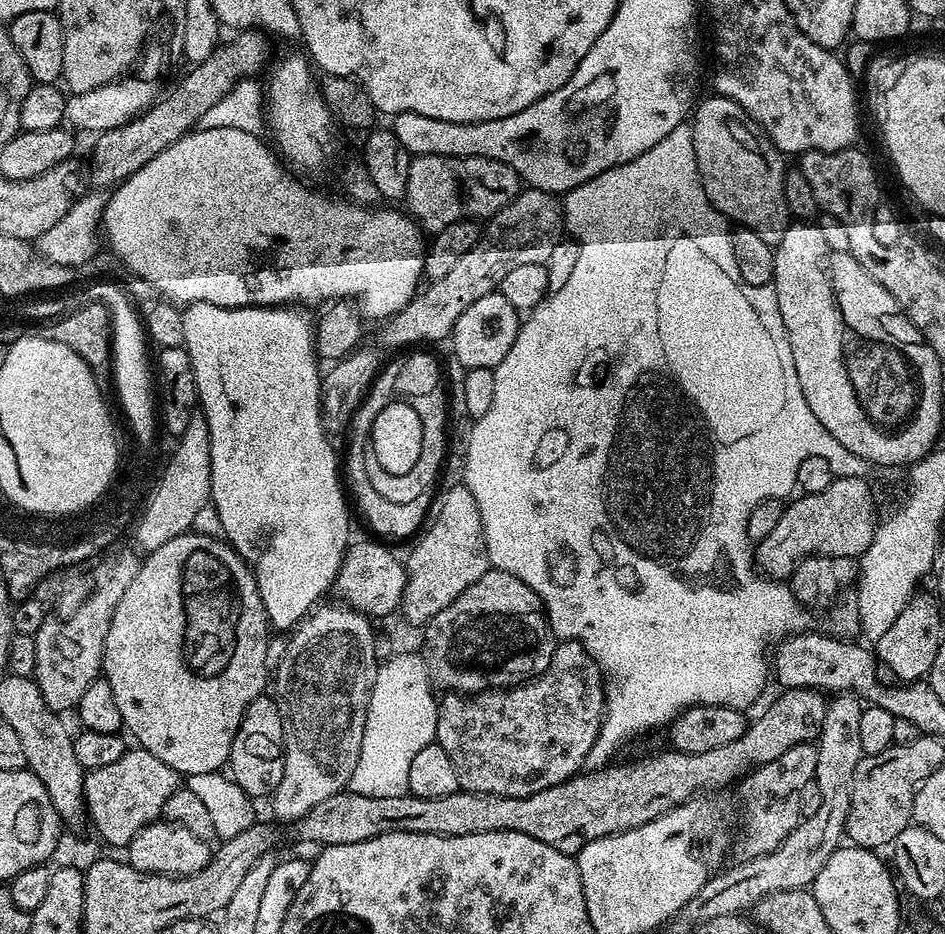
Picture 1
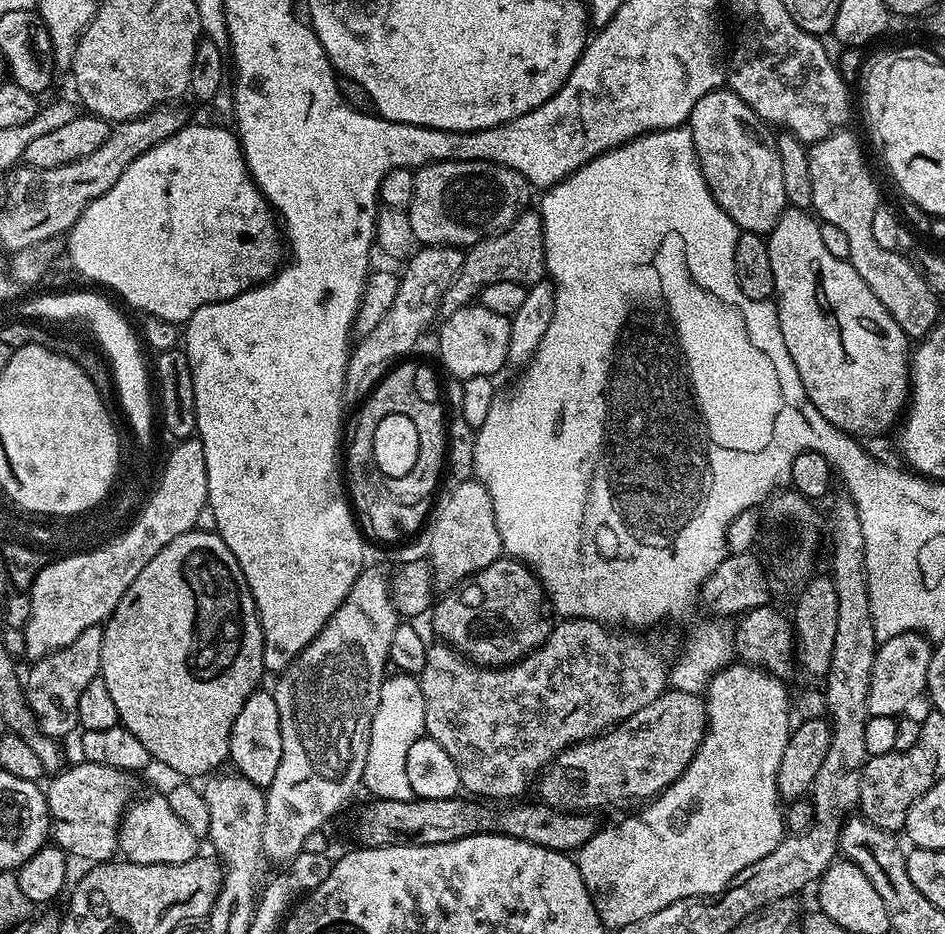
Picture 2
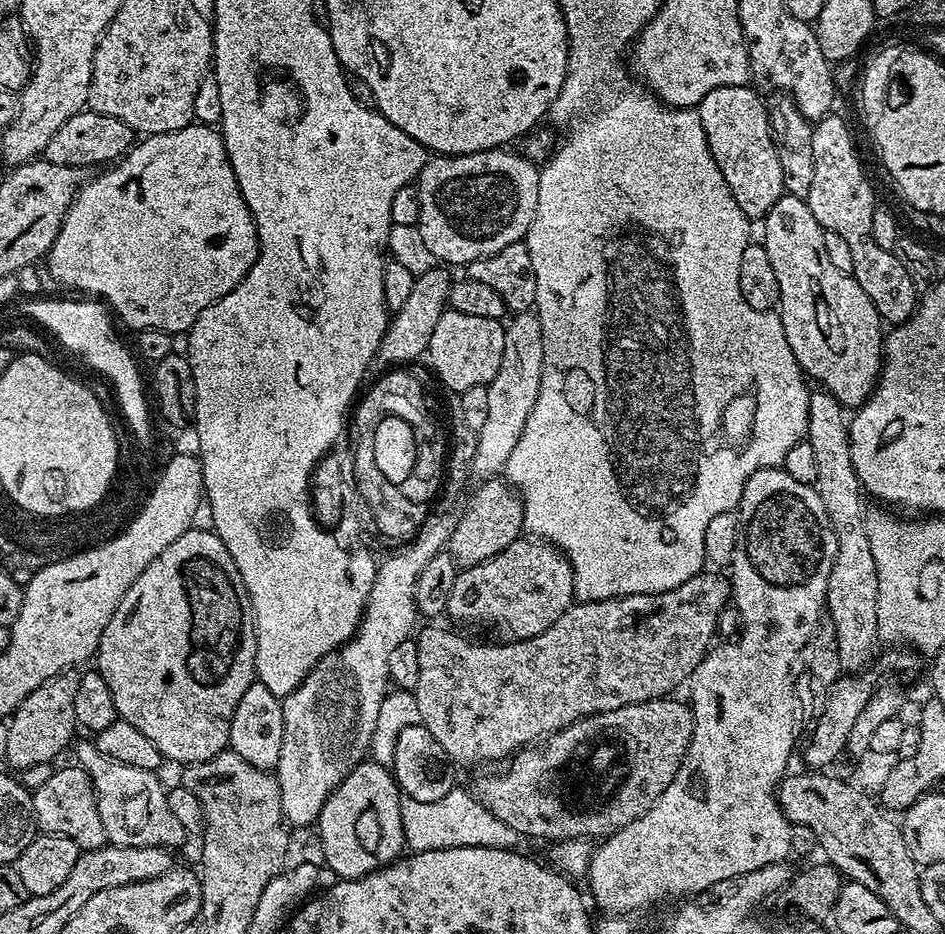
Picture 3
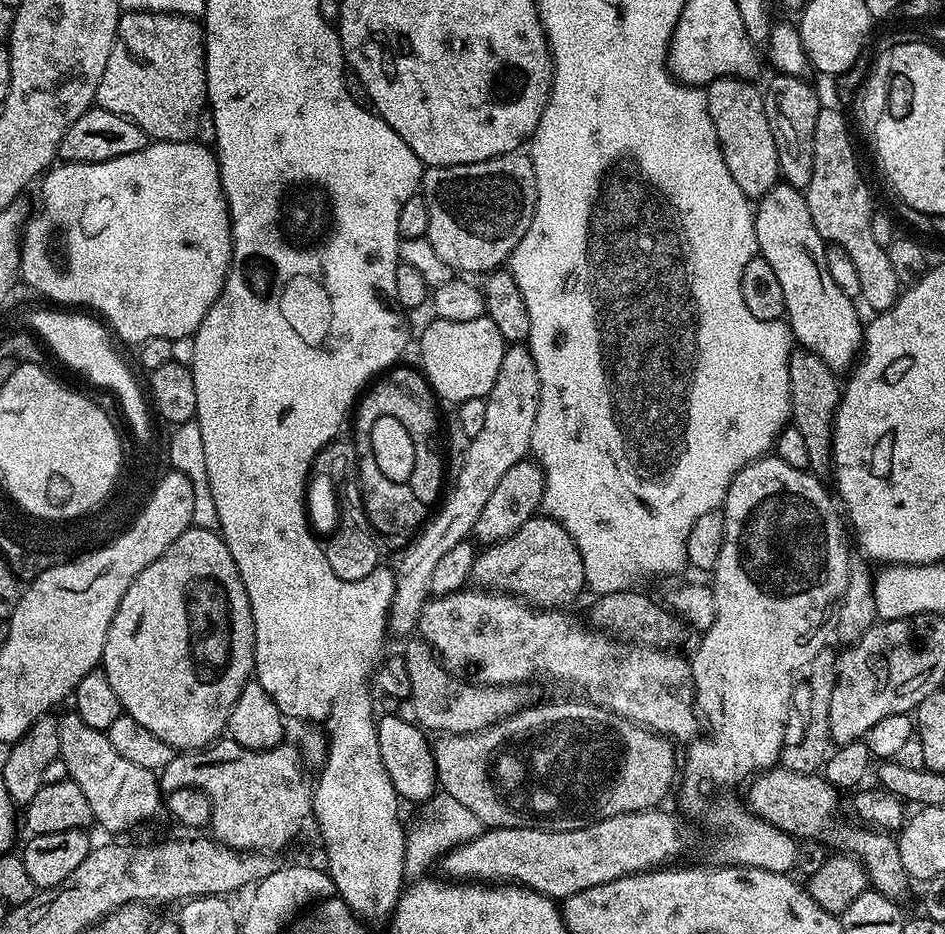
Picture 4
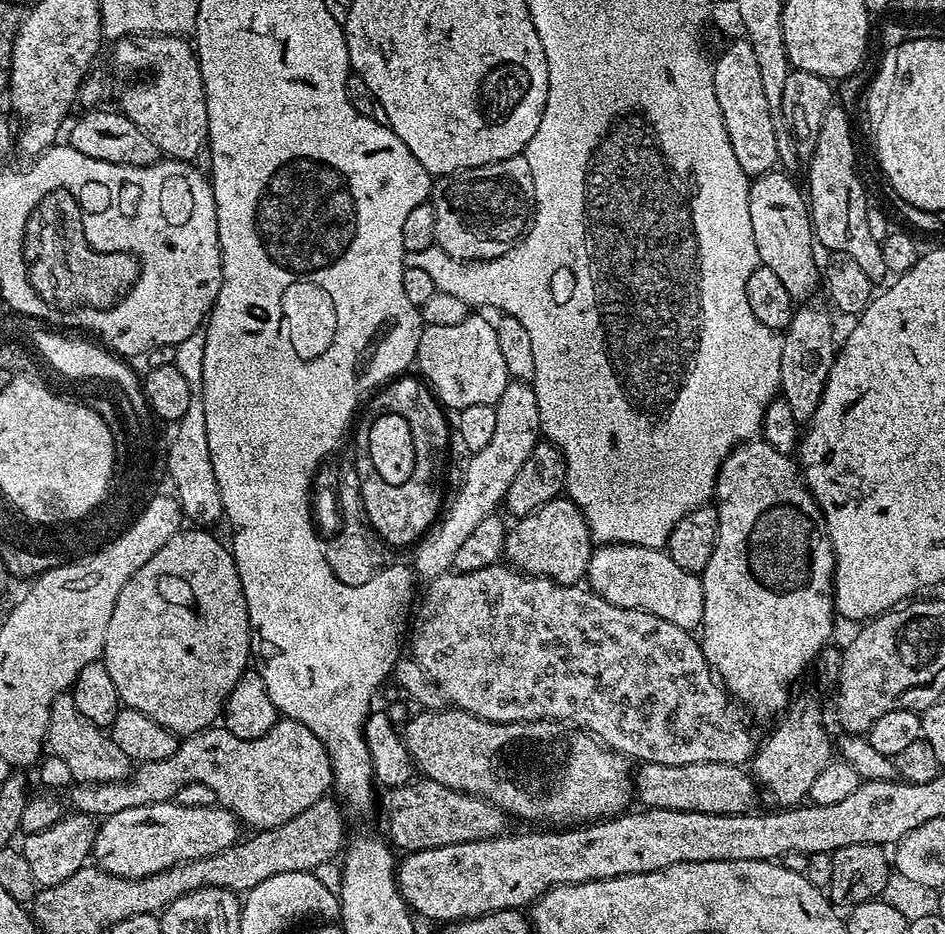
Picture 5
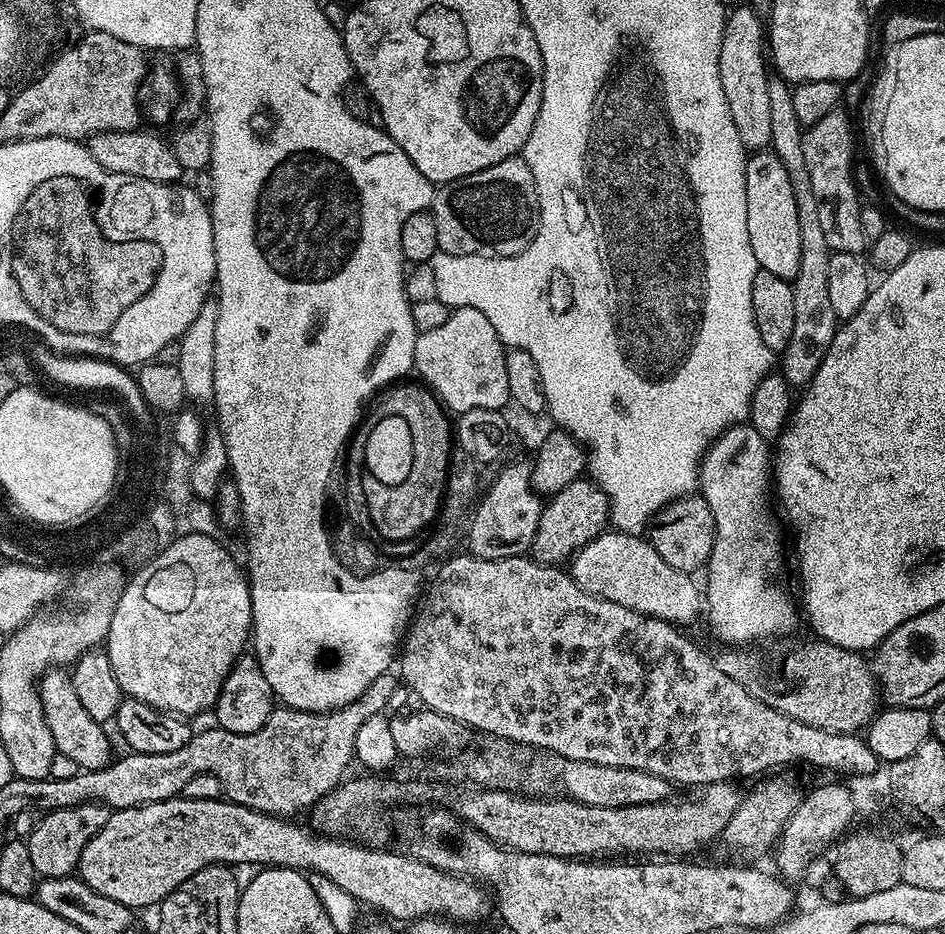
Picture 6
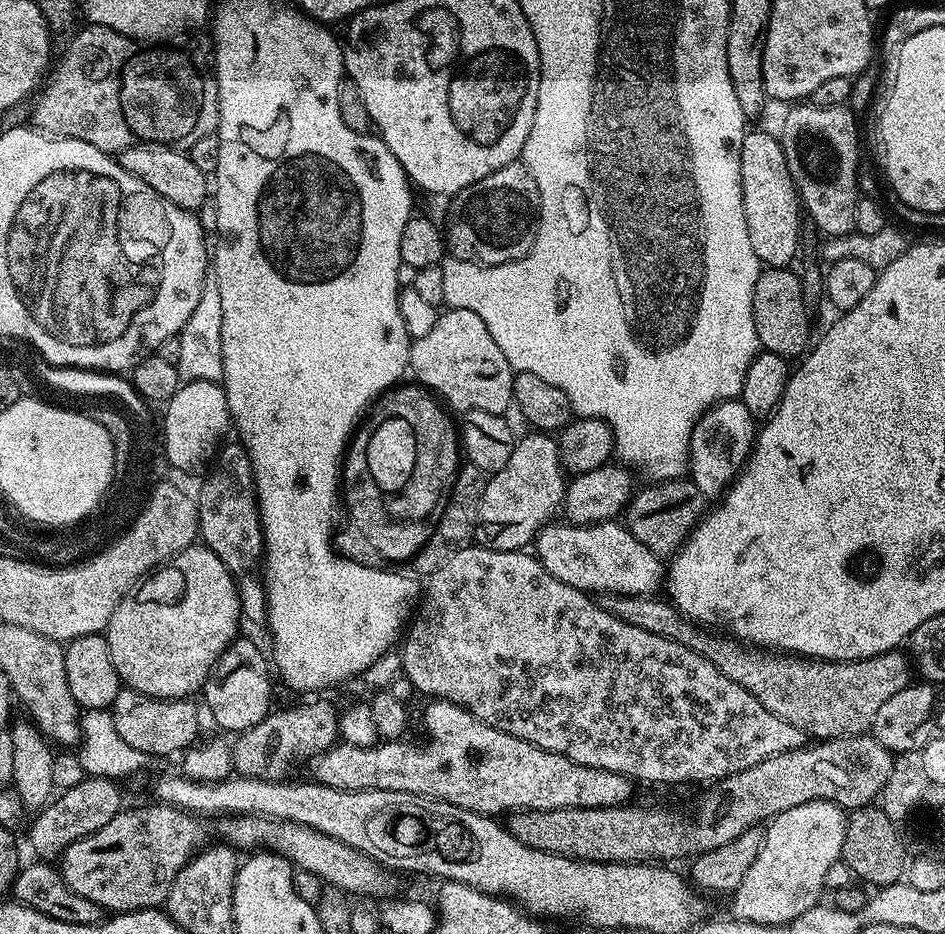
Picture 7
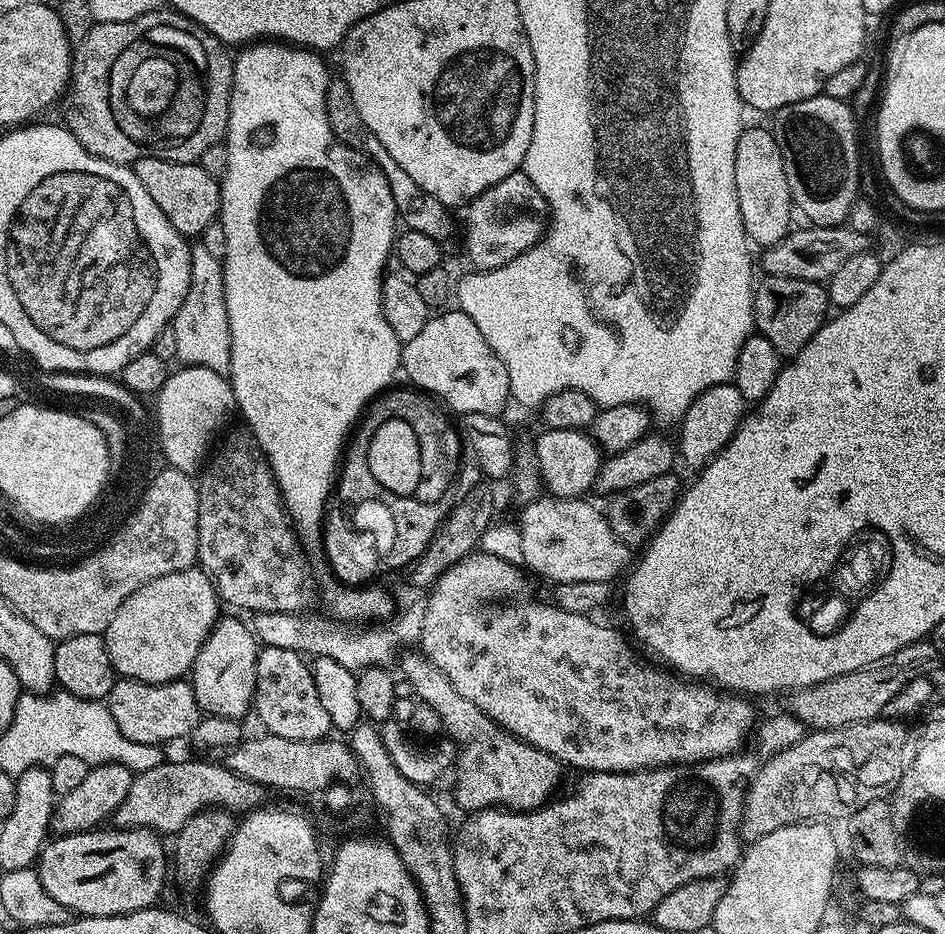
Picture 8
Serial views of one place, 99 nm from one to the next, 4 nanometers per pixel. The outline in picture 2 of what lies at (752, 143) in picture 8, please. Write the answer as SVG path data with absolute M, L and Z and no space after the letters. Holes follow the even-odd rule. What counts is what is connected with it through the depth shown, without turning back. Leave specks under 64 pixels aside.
M789 206L778 218L778 222L773 226L771 232L767 233L766 239L768 241L768 253L770 254L770 270L774 270L774 286L776 287L774 303L780 329L782 330L782 342L786 342L786 350L790 350L790 358L794 358L798 378L802 378L802 386L806 390L810 402L814 402L816 415L831 424L833 429L840 430L841 428L844 432L878 432L884 429L885 426L890 425L895 419L897 421L901 417L908 400L908 381L910 378L909 336L898 326L898 322L894 322L894 318L890 318L886 306L882 306L882 302L878 302L878 298L874 298L874 290L870 290L870 286L866 286L866 282L862 282L858 270L854 270L852 263L848 259L834 258L834 254L830 254L830 250L826 250L826 245L822 242L820 224L815 215L809 214L803 208Z

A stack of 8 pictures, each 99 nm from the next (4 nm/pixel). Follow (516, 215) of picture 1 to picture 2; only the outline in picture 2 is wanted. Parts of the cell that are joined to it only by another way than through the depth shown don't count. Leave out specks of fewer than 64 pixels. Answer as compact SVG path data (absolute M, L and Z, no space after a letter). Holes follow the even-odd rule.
M521 211L520 217L504 231L488 236L467 249L462 270L442 298L440 316L449 316L460 308L469 307L479 297L480 292L494 282L514 282L531 286L541 283L545 276L544 223L539 211Z

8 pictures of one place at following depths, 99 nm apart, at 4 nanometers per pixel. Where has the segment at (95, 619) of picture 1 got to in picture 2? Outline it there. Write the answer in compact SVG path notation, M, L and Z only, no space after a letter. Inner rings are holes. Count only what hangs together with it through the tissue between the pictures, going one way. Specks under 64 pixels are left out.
M103 627L82 630L82 634L78 634L70 646L49 652L31 665L28 676L26 672L24 693L28 695L28 705L36 716L36 724L47 736L61 738L77 731L80 723L78 698L82 698L82 690L86 690L86 686L90 686L90 682L99 677L103 637Z

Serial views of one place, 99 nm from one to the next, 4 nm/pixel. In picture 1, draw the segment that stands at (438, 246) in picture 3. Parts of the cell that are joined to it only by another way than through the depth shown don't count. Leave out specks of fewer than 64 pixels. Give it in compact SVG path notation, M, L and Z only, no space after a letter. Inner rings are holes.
M412 156L410 162L410 178L406 182L407 211L418 221L425 233L435 234L446 230L454 222L474 220L487 221L497 216L510 201L522 191L520 175L513 168L502 162L494 162L490 158L478 158L477 156Z

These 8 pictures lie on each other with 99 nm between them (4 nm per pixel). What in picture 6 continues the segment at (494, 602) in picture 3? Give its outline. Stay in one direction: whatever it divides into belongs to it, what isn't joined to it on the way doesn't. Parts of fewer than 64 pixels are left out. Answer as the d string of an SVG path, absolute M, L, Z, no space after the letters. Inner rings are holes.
M591 478L575 480L570 482L570 486L566 486L566 490L555 492L541 507L538 530L530 549L531 555L541 564L563 565L571 561L579 548L602 535L609 524L608 499L596 485L596 481Z

